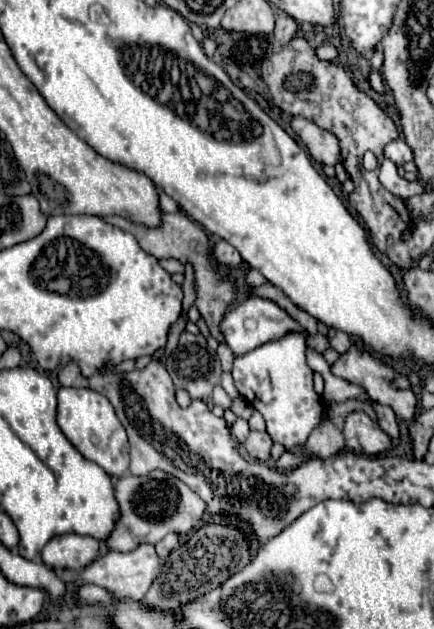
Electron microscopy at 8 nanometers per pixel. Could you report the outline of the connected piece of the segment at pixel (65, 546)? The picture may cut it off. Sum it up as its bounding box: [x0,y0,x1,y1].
[42,534,100,570]

